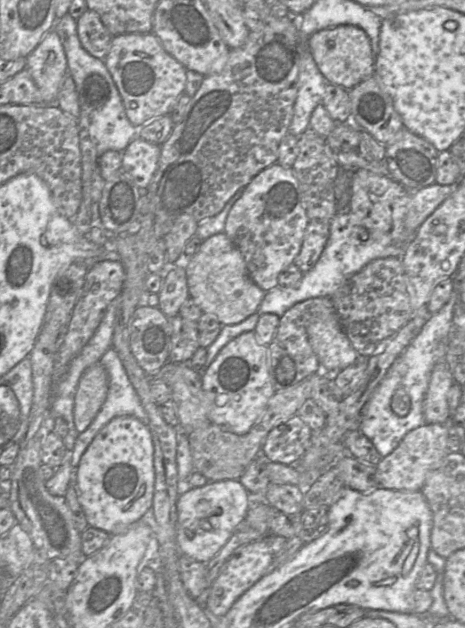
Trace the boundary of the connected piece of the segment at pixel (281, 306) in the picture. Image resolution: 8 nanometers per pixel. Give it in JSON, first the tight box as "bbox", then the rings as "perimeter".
{"bbox":[200,211,406,374],"perimeter":[[[340,211],[338,212],[330,221],[330,235],[329,239],[327,241],[327,244],[318,259],[316,265],[314,268],[312,268],[310,271],[305,272],[300,282],[295,287],[285,287],[285,286],[276,286],[275,288],[267,291],[265,293],[264,299],[262,303],[260,304],[257,312],[255,312],[253,315],[245,319],[244,321],[238,323],[238,324],[232,324],[232,325],[224,325],[222,327],[222,331],[219,334],[216,341],[207,348],[207,360],[204,365],[204,371],[200,374],[204,374],[204,372],[207,370],[207,368],[211,365],[211,363],[214,361],[216,356],[219,354],[219,352],[233,339],[238,337],[244,332],[249,331],[255,331],[256,325],[258,323],[258,320],[261,315],[266,313],[273,313],[276,314],[279,317],[282,317],[291,307],[293,307],[295,304],[302,302],[304,300],[310,299],[310,298],[318,298],[318,297],[332,297],[332,295],[348,280],[350,279],[354,274],[359,272],[364,266],[366,266],[369,262],[378,259],[378,258],[386,258],[386,257],[398,257],[401,258],[404,253],[404,248],[406,245],[396,245],[396,244],[381,244],[380,242],[377,242],[373,239],[372,236],[369,236],[368,231],[354,223],[353,218],[351,217],[351,214],[349,211]]]}

